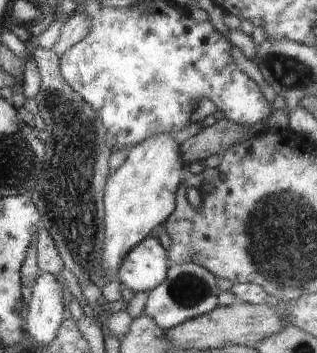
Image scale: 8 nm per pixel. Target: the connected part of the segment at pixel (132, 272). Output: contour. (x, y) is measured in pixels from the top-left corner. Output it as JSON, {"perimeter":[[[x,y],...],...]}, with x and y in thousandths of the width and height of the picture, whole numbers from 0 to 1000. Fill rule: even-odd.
{"perimeter":[[[461,669],[391,725],[369,788],[420,830],[479,824],[527,782],[536,739],[502,677]]]}

